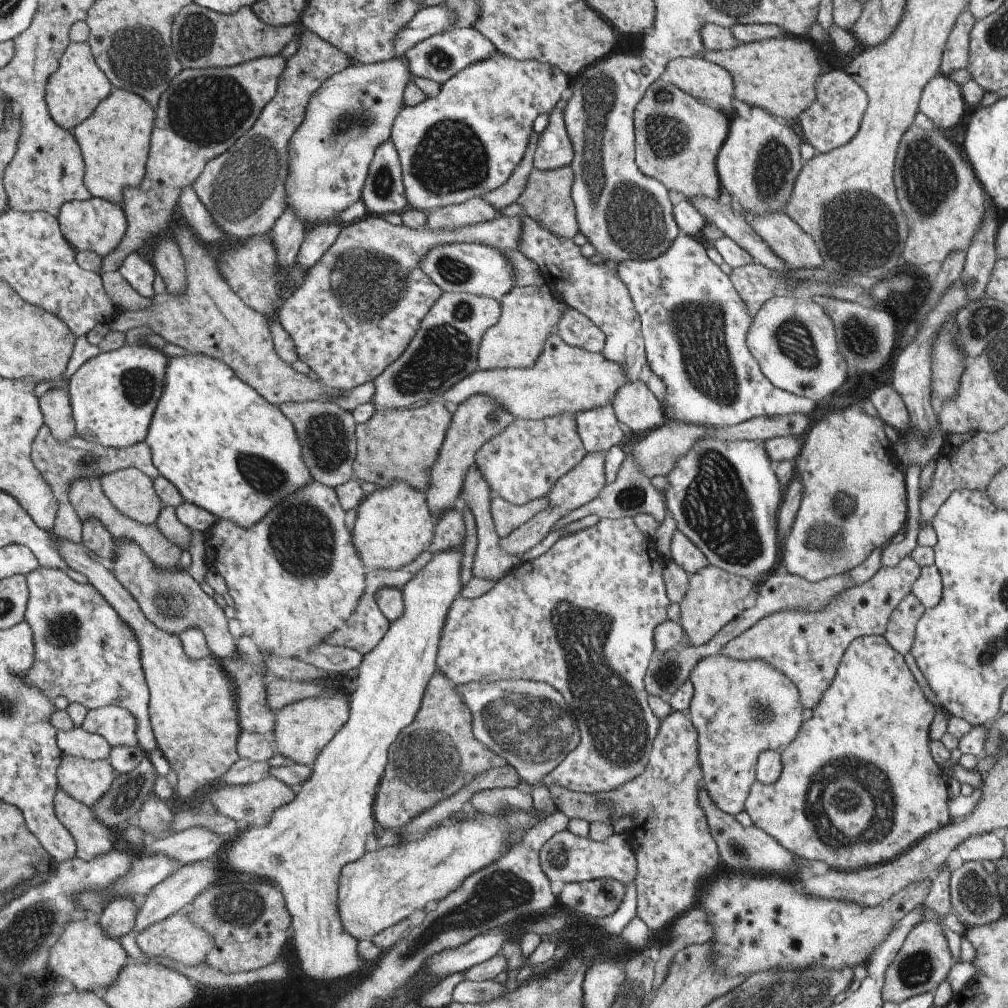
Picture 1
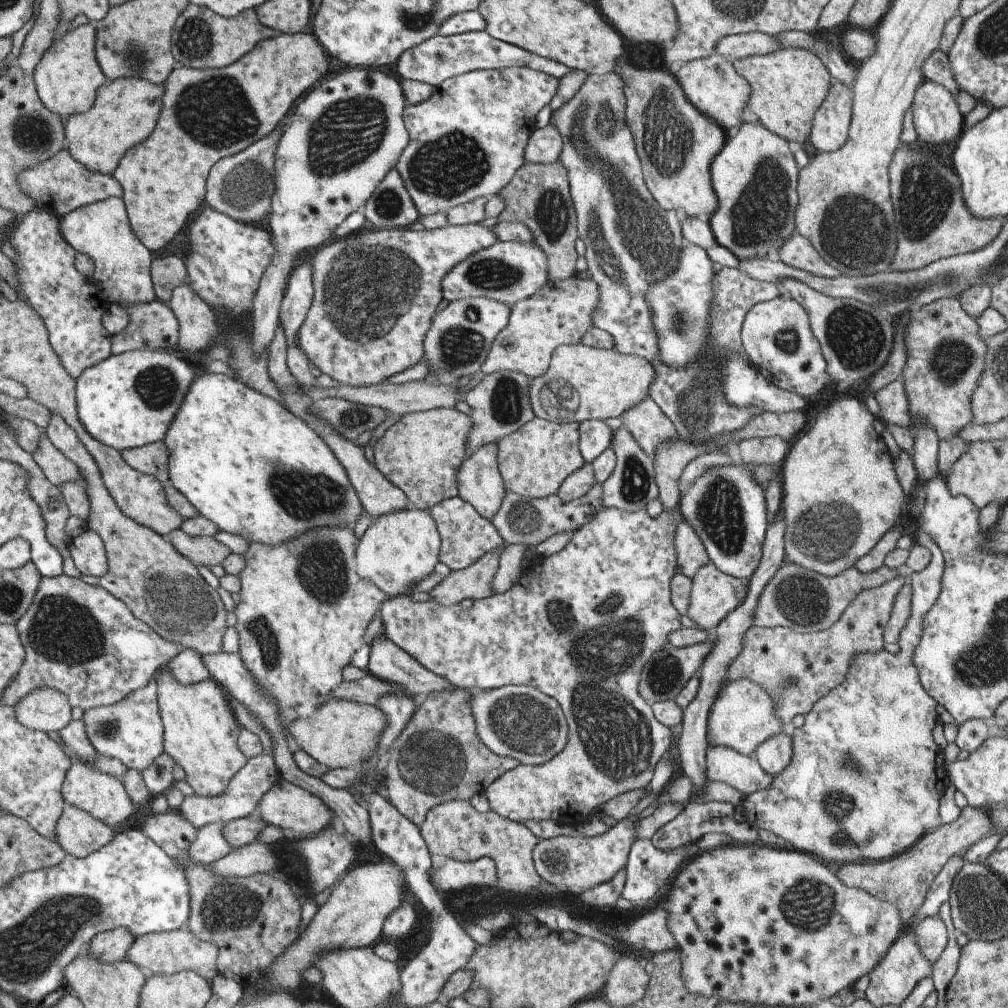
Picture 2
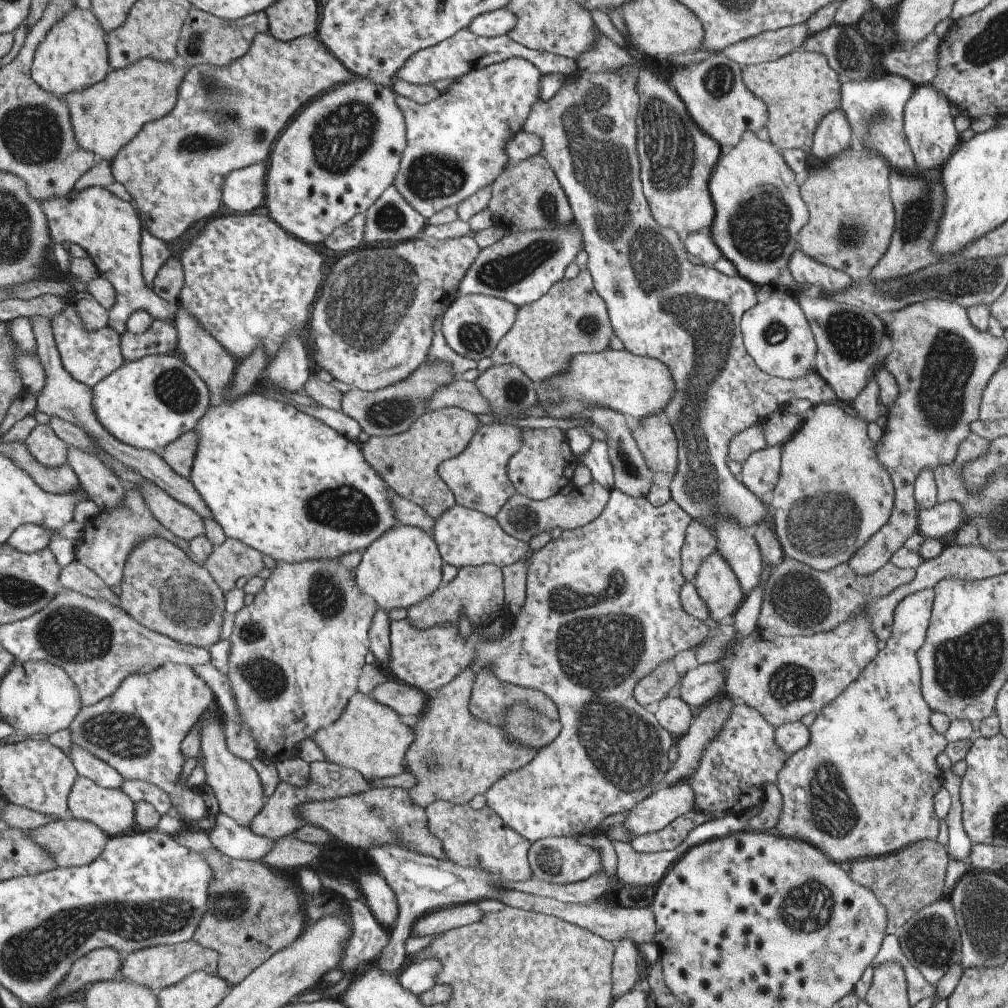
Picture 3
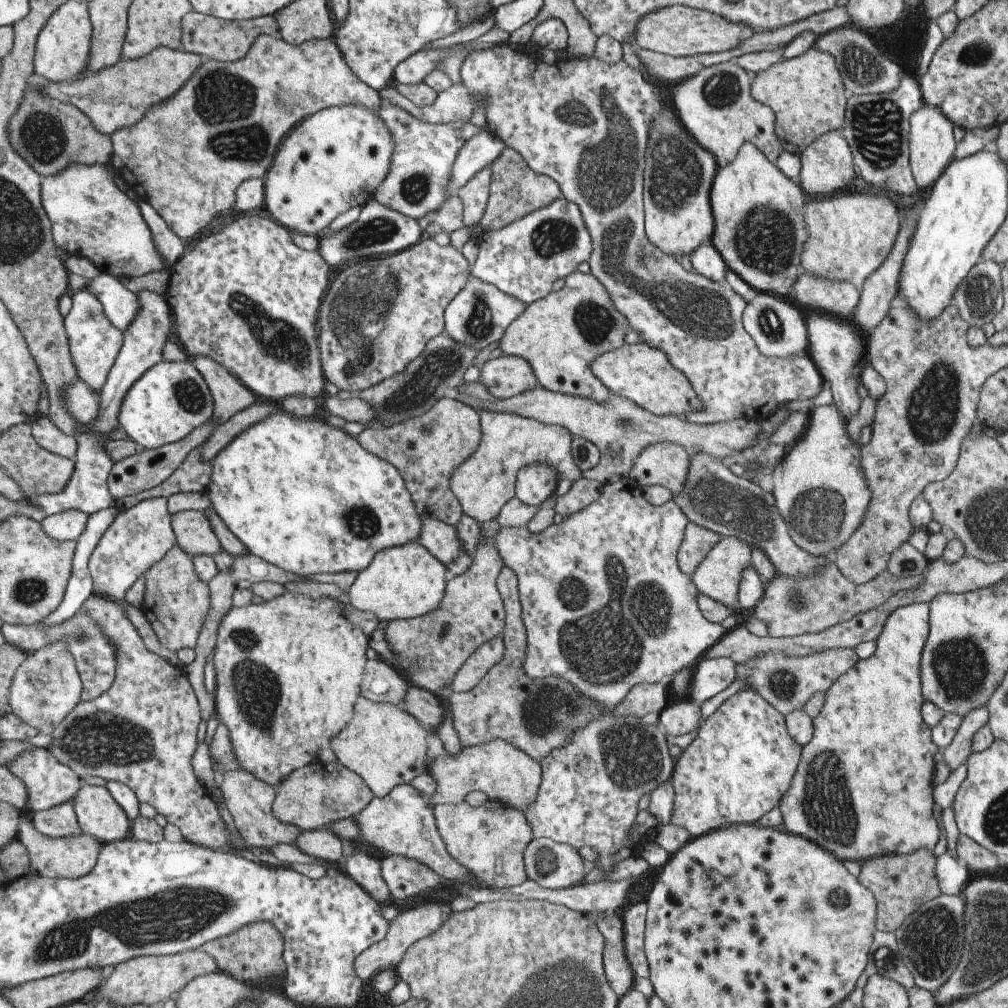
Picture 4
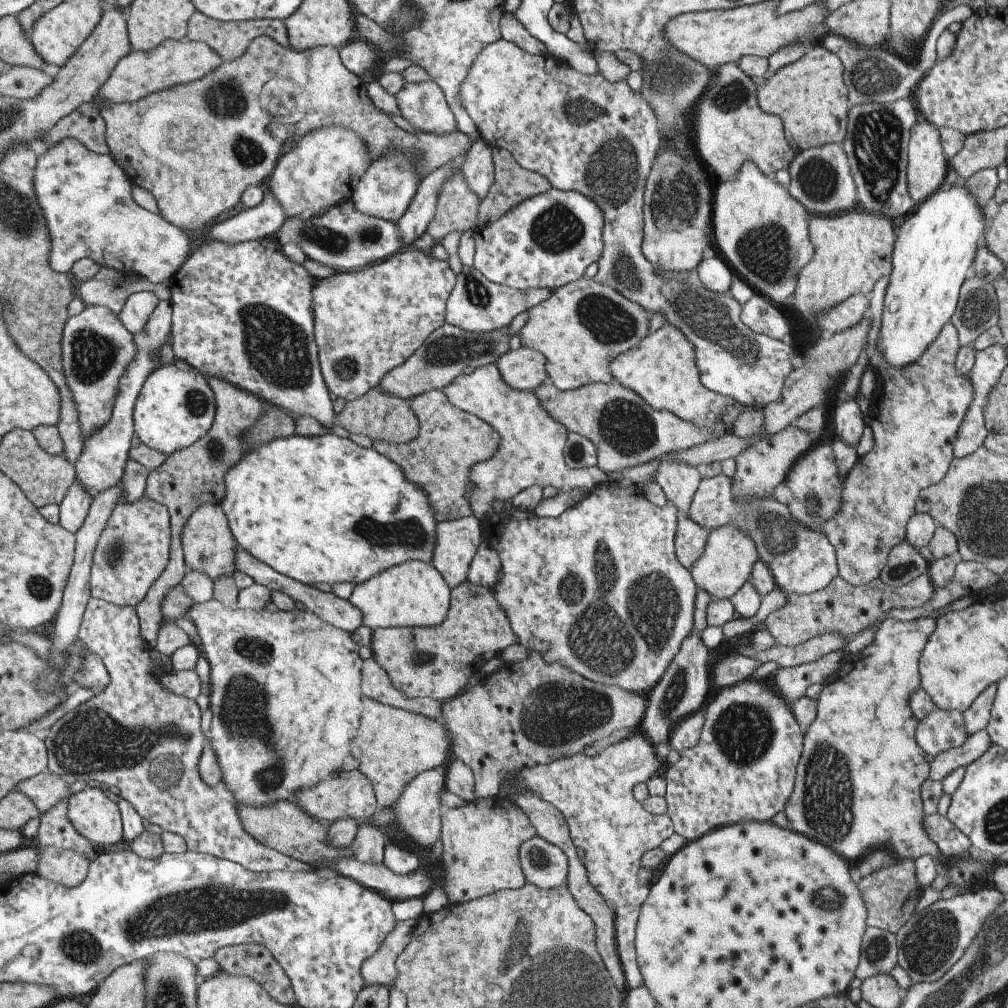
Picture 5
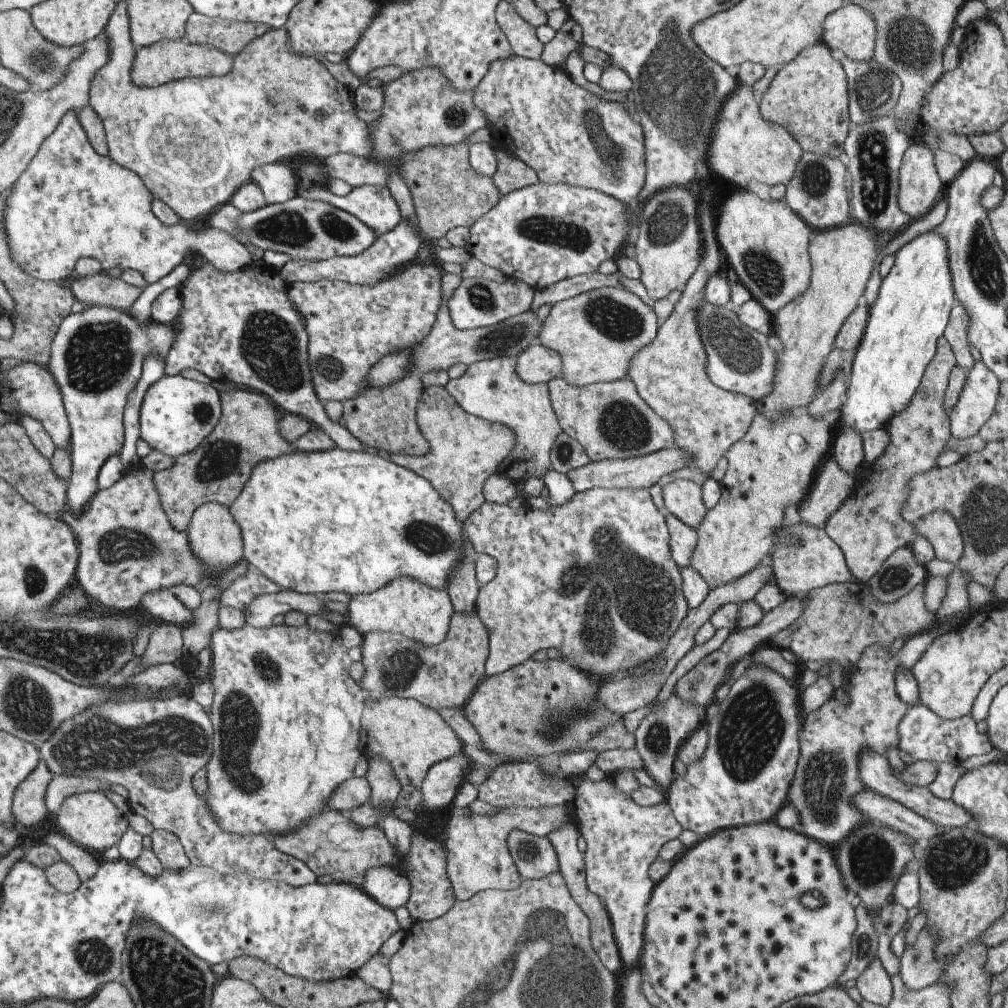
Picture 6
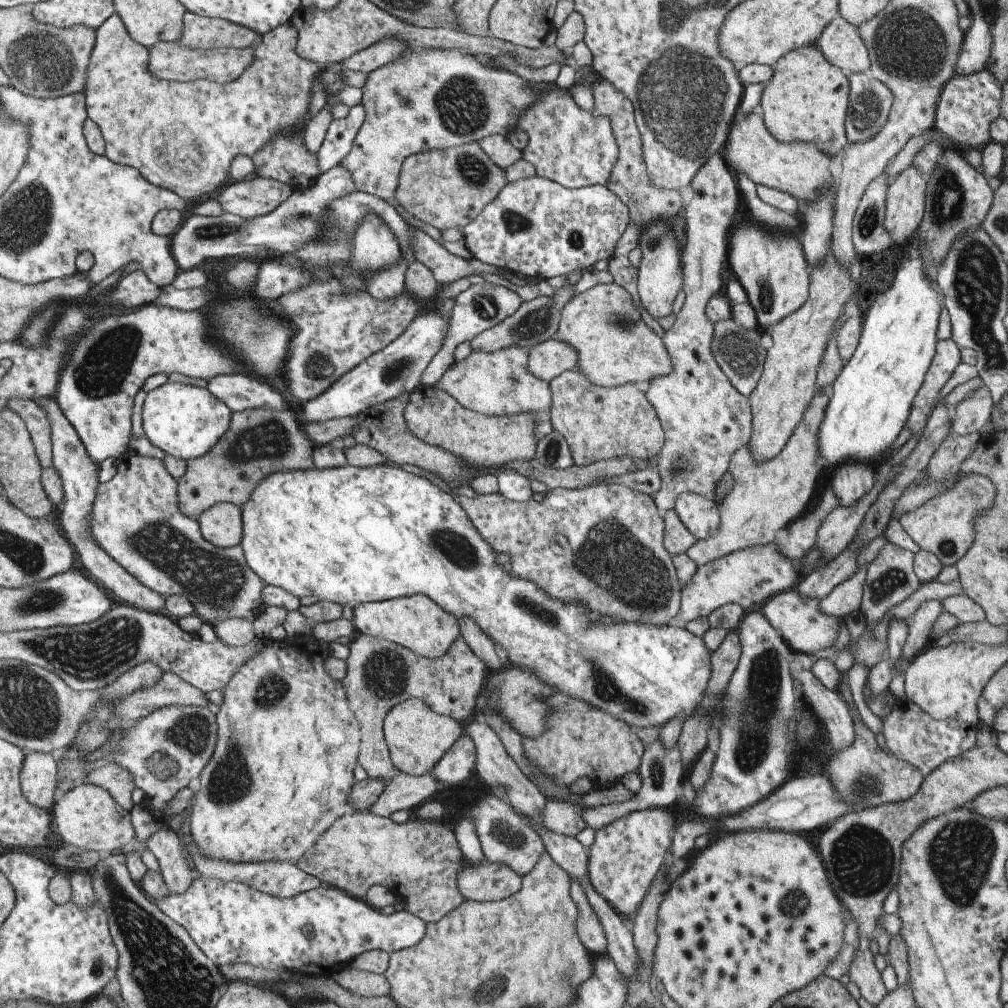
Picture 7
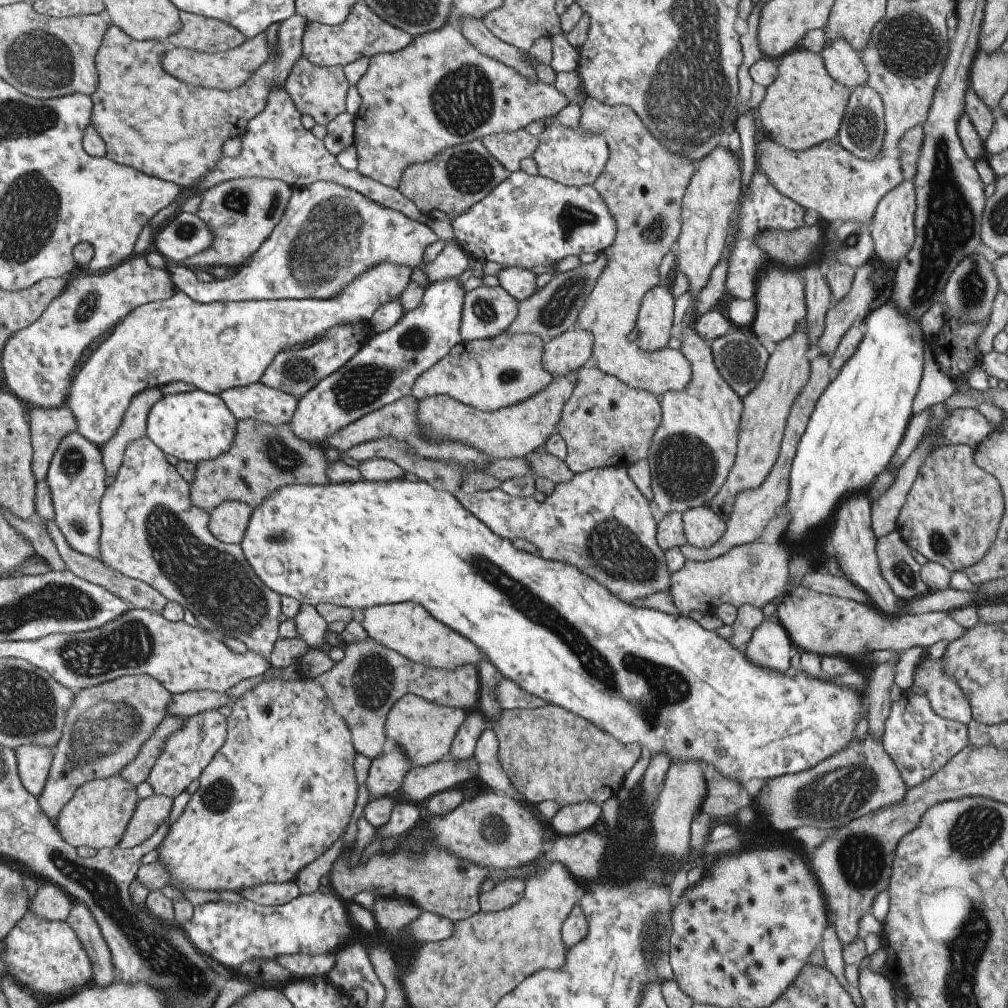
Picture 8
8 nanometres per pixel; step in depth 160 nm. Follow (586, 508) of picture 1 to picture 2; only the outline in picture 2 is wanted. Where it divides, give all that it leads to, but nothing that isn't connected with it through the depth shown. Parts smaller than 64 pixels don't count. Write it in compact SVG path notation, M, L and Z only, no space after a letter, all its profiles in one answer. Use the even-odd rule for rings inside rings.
M623 424L613 431L610 448L615 454L616 461L610 475L600 481L601 506L604 509L619 508L623 512L637 512L645 509L647 502L658 498L658 488L653 480L652 458L643 453ZM525 544L506 545L499 555L499 565L491 581L491 592L493 595L507 592L515 582L519 581L522 570L521 561L527 550L534 550L535 545Z

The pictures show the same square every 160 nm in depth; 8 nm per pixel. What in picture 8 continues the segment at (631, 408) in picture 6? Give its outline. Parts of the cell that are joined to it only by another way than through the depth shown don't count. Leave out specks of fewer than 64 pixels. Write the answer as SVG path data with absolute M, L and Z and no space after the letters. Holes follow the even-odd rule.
M593 363L575 370L576 385L562 406L555 432L566 446L564 463L575 474L601 467L627 467L648 455L653 433L661 420L660 402L651 393L625 386L610 374L602 373Z

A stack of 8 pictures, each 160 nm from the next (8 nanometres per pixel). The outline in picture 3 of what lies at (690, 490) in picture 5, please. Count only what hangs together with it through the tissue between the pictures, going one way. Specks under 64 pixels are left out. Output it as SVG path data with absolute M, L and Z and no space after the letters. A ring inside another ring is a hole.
M651 415L640 419L637 428L630 431L630 433L652 474L663 472L663 474L674 475L678 465L678 452L676 438L670 426L659 422L656 415Z

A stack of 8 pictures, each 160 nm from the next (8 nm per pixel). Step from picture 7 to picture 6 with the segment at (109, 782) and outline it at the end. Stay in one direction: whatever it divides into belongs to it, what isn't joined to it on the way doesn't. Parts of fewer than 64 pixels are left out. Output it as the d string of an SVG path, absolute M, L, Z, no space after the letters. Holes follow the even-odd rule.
M57 775L48 782L44 794L45 806L48 812L57 814L63 799L66 796L82 793L85 791L99 791L100 793L111 792L109 785L94 778L83 778L80 776Z

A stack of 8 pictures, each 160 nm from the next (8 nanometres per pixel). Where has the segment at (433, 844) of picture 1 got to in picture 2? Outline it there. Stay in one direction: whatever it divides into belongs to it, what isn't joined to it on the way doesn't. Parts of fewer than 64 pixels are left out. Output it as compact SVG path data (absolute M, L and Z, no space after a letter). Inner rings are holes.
M386 857L377 863L367 863L357 868L350 868L335 883L327 898L327 902L319 907L307 928L299 934L285 950L282 961L275 967L283 985L291 990L291 984L296 979L291 970L300 964L305 971L313 967L317 960L317 952L325 952L329 948L362 948L373 946L381 940L382 926L385 918L393 914L407 897L407 880L403 868Z

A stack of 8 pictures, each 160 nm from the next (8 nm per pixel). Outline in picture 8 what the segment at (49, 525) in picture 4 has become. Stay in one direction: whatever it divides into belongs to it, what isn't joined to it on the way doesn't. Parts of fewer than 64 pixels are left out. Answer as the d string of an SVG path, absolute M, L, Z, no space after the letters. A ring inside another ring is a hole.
M379 263L357 275L337 296L330 299L273 299L196 303L184 292L175 291L169 298L139 305L122 318L105 336L97 348L71 379L66 402L83 438L98 448L114 436L130 400L141 391L181 380L200 391L219 395L224 390L257 383L273 357L291 346L309 344L322 337L330 328L355 323L367 324L377 307L399 299L411 282L412 269L393 263Z

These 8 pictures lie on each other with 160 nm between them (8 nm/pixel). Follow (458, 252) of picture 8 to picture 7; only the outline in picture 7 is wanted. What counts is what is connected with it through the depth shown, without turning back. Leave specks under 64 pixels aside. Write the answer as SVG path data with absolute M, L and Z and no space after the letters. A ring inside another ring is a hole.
M410 226L412 238L410 243L414 252L414 260L419 261L425 268L428 268L438 284L438 288L447 286L461 277L473 276L473 274L498 274L505 280L512 282L515 286L523 286L528 283L527 278L499 269L493 265L482 263L480 260L471 257L463 259L443 249L422 229Z

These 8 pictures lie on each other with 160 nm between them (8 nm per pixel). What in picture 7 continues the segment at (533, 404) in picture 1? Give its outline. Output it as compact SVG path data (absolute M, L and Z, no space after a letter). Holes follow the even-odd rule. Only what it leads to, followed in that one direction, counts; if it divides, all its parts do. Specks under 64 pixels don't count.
M722 152L706 159L705 164L702 164L693 175L689 186L693 190L693 196L681 212L685 223L683 230L685 242L680 250L681 291L684 294L684 301L673 325L664 332L661 339L671 359L672 369L665 376L651 379L647 391L644 392L646 399L657 413L664 436L661 450L654 458L656 462L654 468L659 474L660 487L651 495L661 518L674 508L679 495L695 493L709 497L714 492L720 478L727 475L731 455L748 441L752 421L748 398L739 394L739 391L730 385L713 358L710 347L713 325L704 313L707 301L719 290L721 284L721 266L723 266L721 262L727 258L728 236L740 213L740 191L733 172L729 170L722 157Z

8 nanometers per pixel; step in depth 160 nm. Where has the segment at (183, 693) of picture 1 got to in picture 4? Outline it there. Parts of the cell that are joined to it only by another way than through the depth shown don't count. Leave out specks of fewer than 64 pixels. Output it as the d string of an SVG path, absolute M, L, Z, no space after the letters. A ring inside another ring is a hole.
M243 769L220 772L218 775L219 788L223 797L223 802L234 820L239 838L247 846L259 846L266 848L275 845L291 845L296 842L296 838L301 831L293 825L282 823L277 820L272 813L275 788L257 780Z

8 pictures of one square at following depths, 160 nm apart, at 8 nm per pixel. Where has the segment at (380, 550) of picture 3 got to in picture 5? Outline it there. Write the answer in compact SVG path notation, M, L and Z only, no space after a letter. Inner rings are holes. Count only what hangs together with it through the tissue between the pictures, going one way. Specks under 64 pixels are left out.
M405 561L356 584L348 601L351 606L359 609L361 625L371 630L436 627L446 617L450 604L450 590L441 578L440 572L429 563Z

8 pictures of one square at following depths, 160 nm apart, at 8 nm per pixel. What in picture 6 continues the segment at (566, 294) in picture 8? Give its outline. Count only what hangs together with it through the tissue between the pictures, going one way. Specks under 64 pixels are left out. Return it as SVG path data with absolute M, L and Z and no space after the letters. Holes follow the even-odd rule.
M442 272L440 276L440 307L436 312L436 319L419 346L415 346L411 350L412 356L410 357L407 374L415 372L417 375L422 375L429 370L439 370L439 368L447 370L457 362L469 366L472 362L483 359L517 357L522 350L525 350L533 342L538 342L538 332L541 330L544 320L537 318L531 308L488 327L457 330L450 321L446 302L452 292L459 286L461 279L454 274Z

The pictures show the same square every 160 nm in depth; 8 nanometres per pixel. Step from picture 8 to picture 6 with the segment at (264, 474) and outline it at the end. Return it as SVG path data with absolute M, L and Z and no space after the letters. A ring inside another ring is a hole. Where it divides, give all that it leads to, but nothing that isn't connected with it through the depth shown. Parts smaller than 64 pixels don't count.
M241 389L219 393L218 397L220 417L215 428L195 450L176 456L170 470L155 471L153 475L161 508L177 531L186 530L192 512L200 504L217 503L228 507L241 492L257 463L297 452L279 434L281 412L265 395Z

